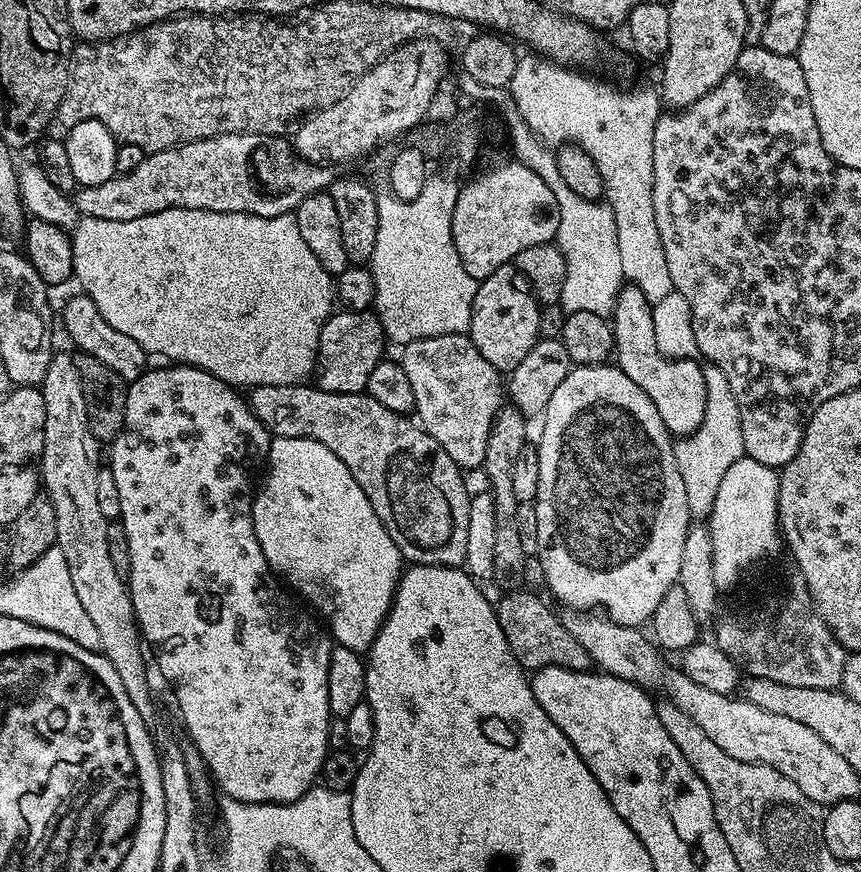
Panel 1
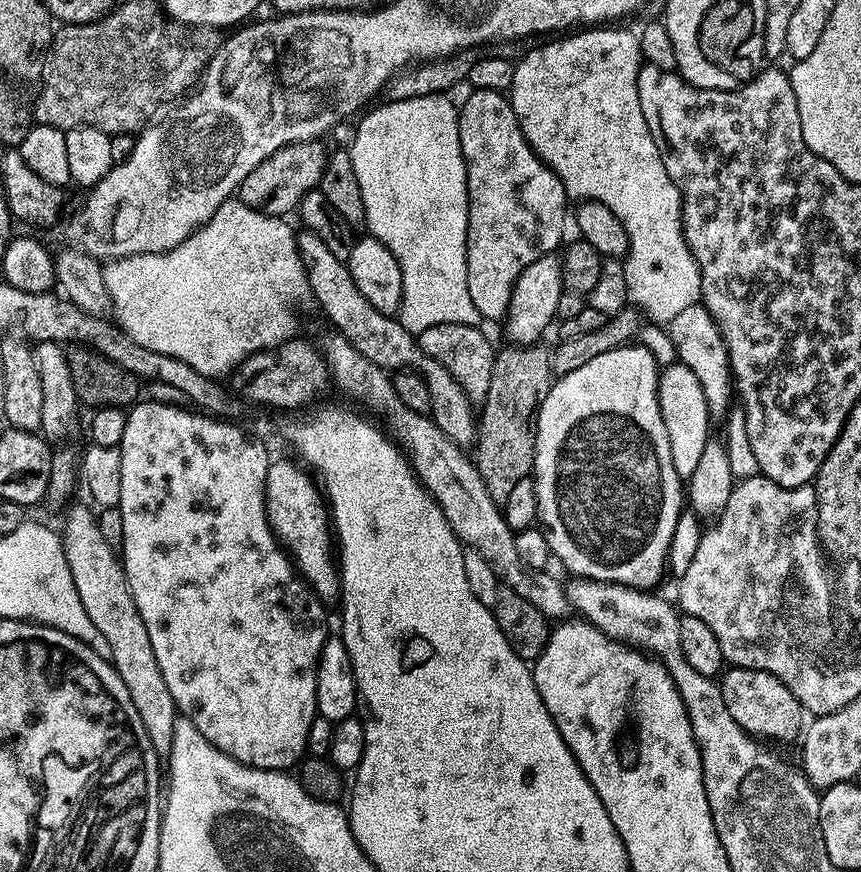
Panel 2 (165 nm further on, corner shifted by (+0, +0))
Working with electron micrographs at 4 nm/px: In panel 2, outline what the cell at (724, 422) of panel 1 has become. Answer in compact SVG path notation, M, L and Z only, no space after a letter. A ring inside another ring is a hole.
M697 302L686 306L684 310L674 314L674 318L666 326L666 332L676 347L676 352L681 363L684 363L697 375L702 382L702 390L706 394L709 417L727 417L730 412L728 403L734 400L734 388L730 383L730 369L728 366L728 348L720 336L716 323L710 318L708 311L704 309L703 303Z

